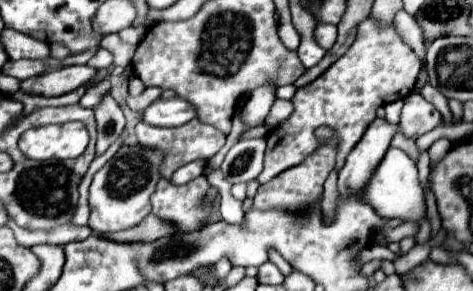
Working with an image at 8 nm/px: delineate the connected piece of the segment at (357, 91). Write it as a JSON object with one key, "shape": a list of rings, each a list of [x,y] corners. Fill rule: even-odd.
{"shape":[[[367,17],[357,27],[357,39],[347,53],[337,59],[323,75],[311,81],[305,87],[299,87],[293,105],[295,111],[287,121],[277,125],[267,135],[267,151],[265,151],[265,169],[257,177],[259,185],[271,181],[281,171],[295,167],[307,155],[317,149],[315,129],[321,125],[333,127],[339,133],[339,151],[337,151],[337,165],[339,171],[345,163],[345,157],[357,145],[369,123],[375,119],[375,111],[381,105],[387,105],[397,99],[405,99],[413,89],[419,73],[419,59],[415,51],[403,43],[397,29],[391,25],[381,25],[379,21]]]}

